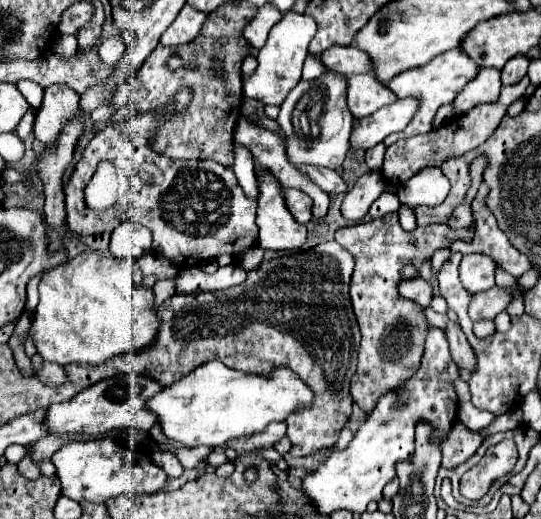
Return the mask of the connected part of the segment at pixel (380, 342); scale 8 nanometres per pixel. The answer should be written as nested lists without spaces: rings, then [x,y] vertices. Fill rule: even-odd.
[[[387,213],[379,219],[353,227],[343,227],[335,233],[335,241],[355,257],[355,271],[351,275],[349,293],[363,337],[359,347],[359,367],[351,381],[351,397],[365,413],[371,413],[381,395],[413,377],[413,373],[421,367],[427,321],[417,303],[407,301],[397,293],[397,285],[401,283],[401,267],[405,263],[413,263],[419,269],[423,261],[429,261],[429,257],[437,249],[449,247],[453,241],[459,239],[471,241],[473,227],[475,221],[469,229],[427,225],[417,227],[409,233],[401,229],[397,213]]]

